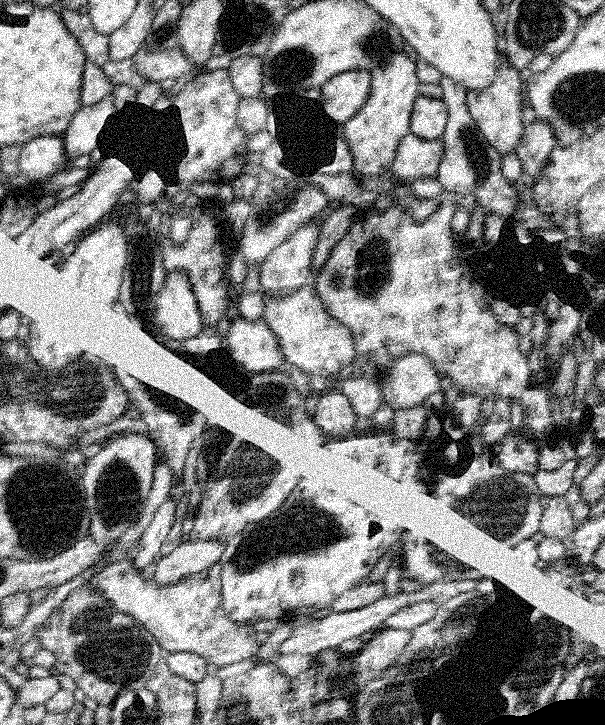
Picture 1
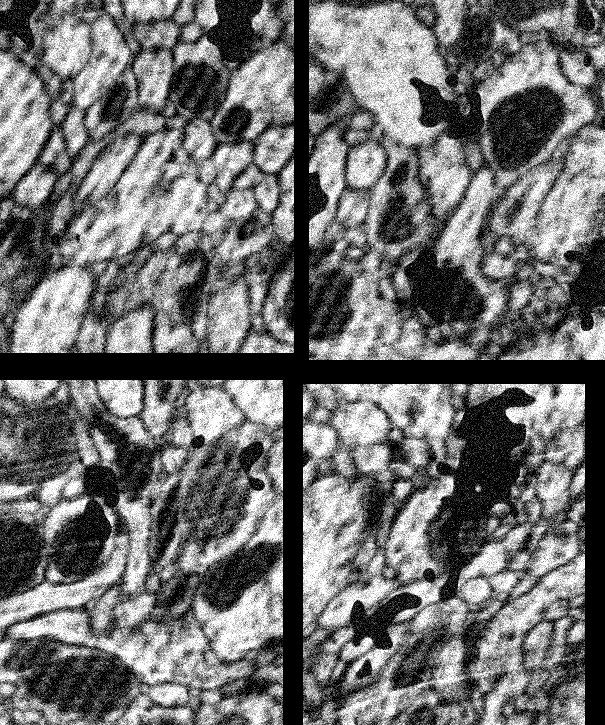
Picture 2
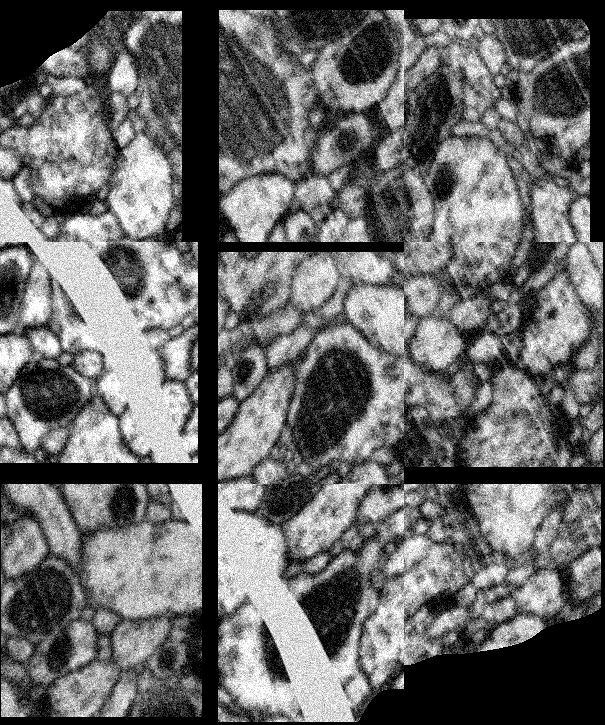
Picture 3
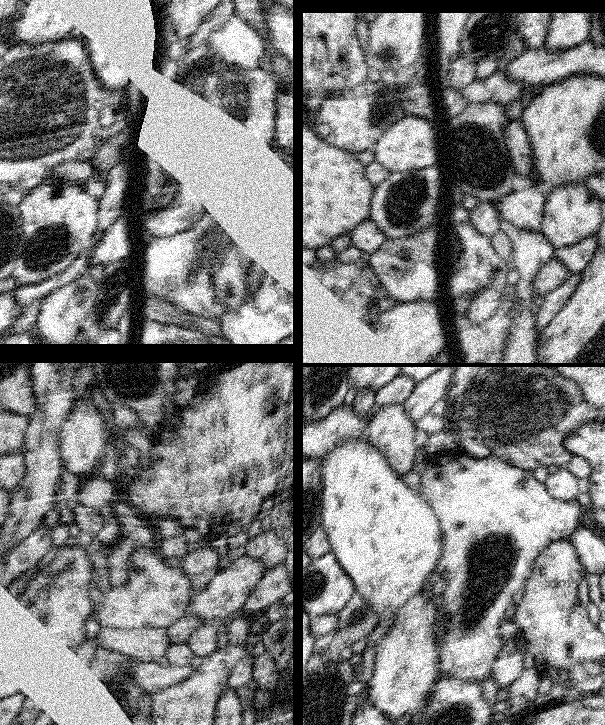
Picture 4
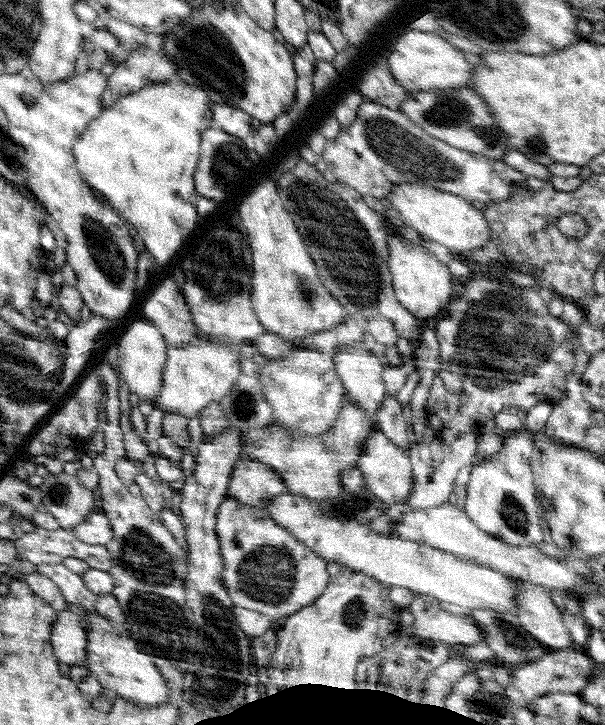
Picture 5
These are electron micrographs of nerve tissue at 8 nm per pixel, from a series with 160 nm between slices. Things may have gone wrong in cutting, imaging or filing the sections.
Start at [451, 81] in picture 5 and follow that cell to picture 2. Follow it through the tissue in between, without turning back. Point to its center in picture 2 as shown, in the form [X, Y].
[109, 53]

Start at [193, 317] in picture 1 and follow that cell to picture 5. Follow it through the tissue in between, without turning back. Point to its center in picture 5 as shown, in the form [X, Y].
[423, 282]

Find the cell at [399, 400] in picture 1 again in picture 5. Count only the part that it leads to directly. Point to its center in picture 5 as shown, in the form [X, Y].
[143, 355]

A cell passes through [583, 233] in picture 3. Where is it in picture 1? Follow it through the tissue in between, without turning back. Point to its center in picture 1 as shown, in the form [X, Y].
[406, 619]

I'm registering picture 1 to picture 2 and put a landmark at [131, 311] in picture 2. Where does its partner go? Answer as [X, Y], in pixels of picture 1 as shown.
[181, 259]

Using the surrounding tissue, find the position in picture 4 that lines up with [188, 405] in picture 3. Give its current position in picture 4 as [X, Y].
[581, 237]

